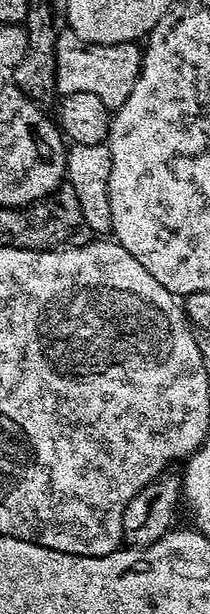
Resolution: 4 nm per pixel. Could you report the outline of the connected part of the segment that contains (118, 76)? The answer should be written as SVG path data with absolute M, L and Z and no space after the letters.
M65 28L60 31L56 47L54 90L60 96L74 92L94 92L101 97L109 111L114 112L119 106L126 104L126 98L130 96L130 92L134 92L134 84L143 63L144 50L136 42L94 44L79 38L71 28Z

